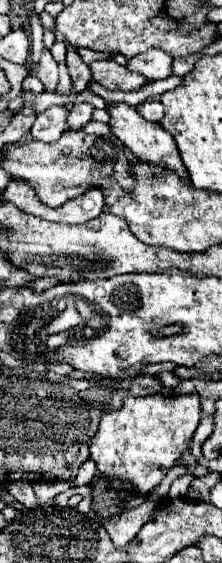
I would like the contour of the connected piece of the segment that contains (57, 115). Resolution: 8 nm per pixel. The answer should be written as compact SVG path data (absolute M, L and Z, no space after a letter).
M50 107L36 115L36 121L32 125L32 137L36 141L54 143L60 139L60 135L66 131L66 107Z

